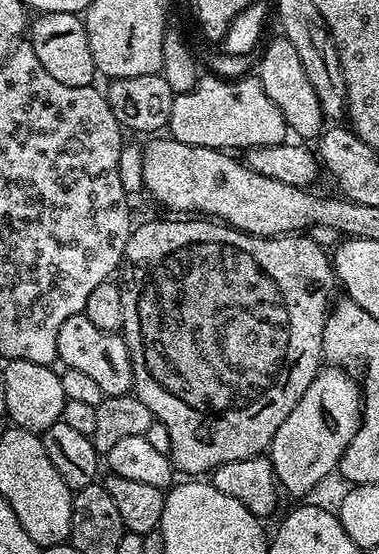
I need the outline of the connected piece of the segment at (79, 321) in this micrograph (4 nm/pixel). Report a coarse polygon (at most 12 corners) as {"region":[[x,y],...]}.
{"region":[[68,316],[58,362],[85,372],[103,395],[133,391],[121,333]]}

